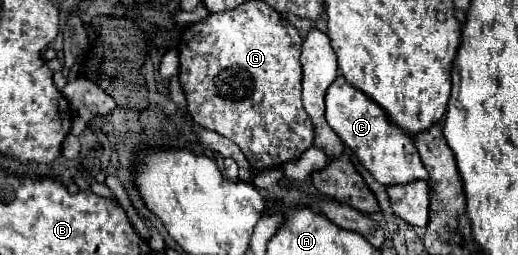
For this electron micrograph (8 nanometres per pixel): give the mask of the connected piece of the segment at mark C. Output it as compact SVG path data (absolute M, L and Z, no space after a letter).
M338 77L326 93L326 121L338 133L344 145L348 145L358 161L370 171L370 175L382 185L404 185L419 179L429 182L428 171L424 169L420 155L412 139L386 119L384 109L352 87L344 77Z

